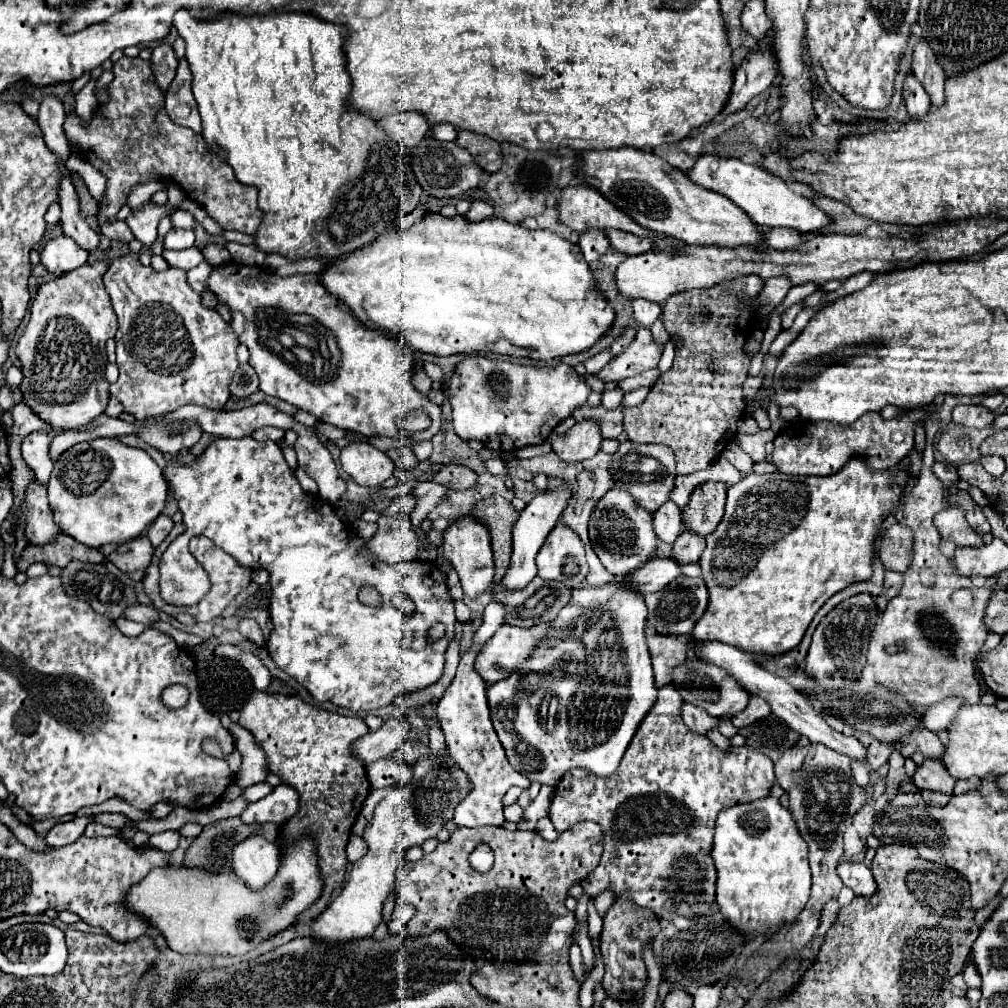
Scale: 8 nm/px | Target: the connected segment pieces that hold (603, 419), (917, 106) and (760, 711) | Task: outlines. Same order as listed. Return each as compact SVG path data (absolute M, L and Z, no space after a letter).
M584 404L582 408L578 408L572 418L576 422L584 422L584 420L594 420L600 426L602 438L610 438L610 440L618 440L624 432L622 428L622 406L616 408L614 412L604 410L604 406L588 406Z
M908 76L904 82L904 102L906 102L910 118L916 118L916 120L924 118L932 106L926 90L914 76Z
M750 696L748 706L746 706L742 712L738 712L738 716L732 716L730 722L732 722L736 728L742 728L742 726L748 726L748 724L752 724L752 722L756 722L756 720L768 716L768 714L770 714L770 706L768 706L762 698Z

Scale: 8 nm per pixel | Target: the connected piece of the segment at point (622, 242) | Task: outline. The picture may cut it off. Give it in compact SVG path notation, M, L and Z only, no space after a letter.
M604 230L608 240L610 240L610 246L622 254L644 254L648 250L654 248L654 242L648 240L648 238L638 238L630 232L622 232L622 230Z

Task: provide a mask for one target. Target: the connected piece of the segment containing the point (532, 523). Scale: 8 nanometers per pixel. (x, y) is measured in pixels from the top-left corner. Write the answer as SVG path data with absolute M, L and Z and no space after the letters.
M560 486L552 492L538 492L534 496L534 500L520 512L514 528L512 528L512 556L510 556L510 566L506 570L506 574L496 582L496 586L506 588L508 592L514 592L518 588L526 588L526 584L530 584L530 580L534 580L536 576L536 554L540 550L540 546L544 544L546 536L550 534L550 530L556 526L556 522L560 520L566 502L570 498L570 486Z

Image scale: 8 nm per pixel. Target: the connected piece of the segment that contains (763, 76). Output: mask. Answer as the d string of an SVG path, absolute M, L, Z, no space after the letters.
M768 48L758 50L756 54L750 54L742 66L736 68L734 72L734 84L732 92L722 108L722 116L728 116L732 112L738 112L746 108L746 104L766 92L774 78L778 76L778 68L774 64L774 58Z

